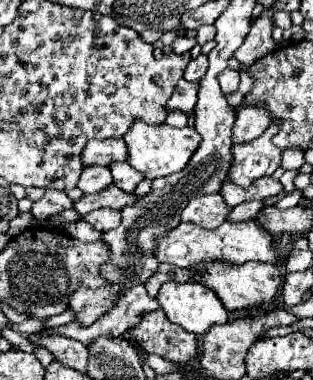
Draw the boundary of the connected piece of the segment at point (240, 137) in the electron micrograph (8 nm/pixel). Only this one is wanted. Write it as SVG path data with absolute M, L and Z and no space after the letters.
M241 107L233 127L233 143L249 143L269 127L269 111L265 107Z

